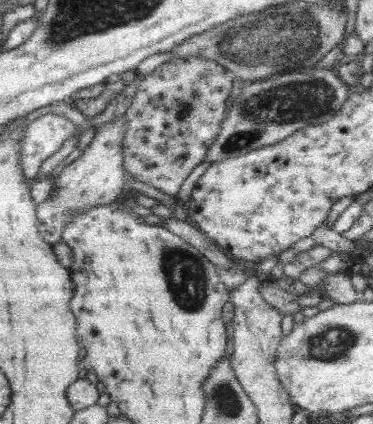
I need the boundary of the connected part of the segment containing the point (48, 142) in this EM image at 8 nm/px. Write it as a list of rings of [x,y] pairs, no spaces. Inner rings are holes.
[[[50,112],[37,118],[28,125],[25,144],[22,153],[22,164],[28,179],[35,179],[41,167],[49,157],[53,157],[65,141],[84,131],[75,125],[71,119],[57,113]]]

